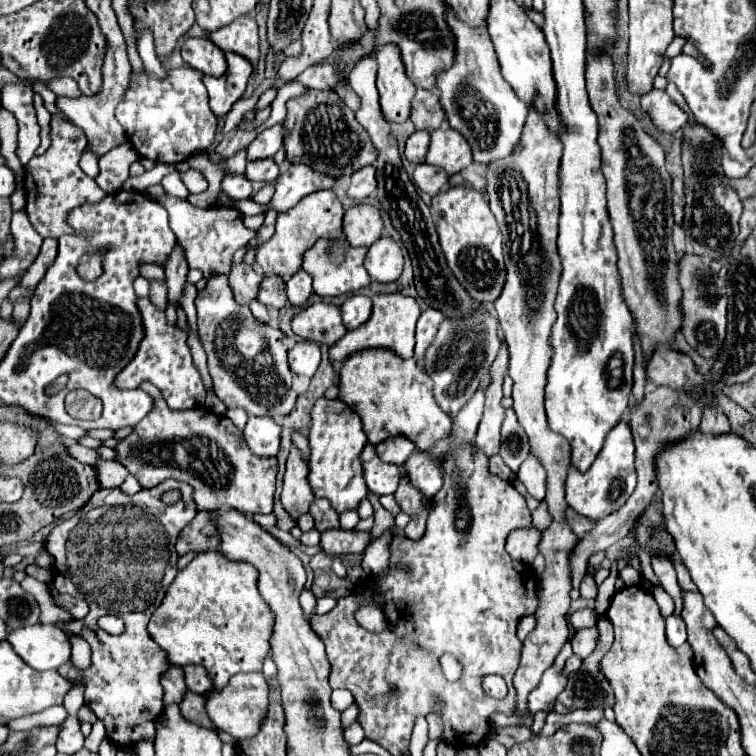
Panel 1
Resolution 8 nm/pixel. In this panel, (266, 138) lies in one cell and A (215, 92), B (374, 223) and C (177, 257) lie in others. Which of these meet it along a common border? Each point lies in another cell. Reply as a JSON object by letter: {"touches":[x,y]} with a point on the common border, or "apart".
{"A":"apart","B":"apart","C":"apart"}

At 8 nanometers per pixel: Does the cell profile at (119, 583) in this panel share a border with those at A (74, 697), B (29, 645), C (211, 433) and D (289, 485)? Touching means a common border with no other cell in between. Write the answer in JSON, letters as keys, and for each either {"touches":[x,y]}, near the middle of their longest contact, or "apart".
{"A":{"touches":[82,690]},"B":{"touches":[64,630]},"C":{"touches":[192,495]},"D":"apart"}

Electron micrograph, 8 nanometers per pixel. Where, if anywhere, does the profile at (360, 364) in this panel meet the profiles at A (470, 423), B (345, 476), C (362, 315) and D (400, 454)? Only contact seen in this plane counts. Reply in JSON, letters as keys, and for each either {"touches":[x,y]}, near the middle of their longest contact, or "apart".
{"A":{"touches":[452,425]},"B":{"touches":[357,414]},"C":"apart","D":{"touches":[400,437]}}

